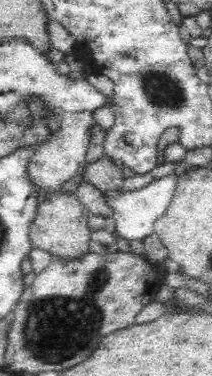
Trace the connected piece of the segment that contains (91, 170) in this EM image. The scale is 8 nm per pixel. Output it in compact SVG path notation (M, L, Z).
M104 156L96 163L84 165L81 175L87 184L93 184L102 194L121 188L125 179L120 165Z

